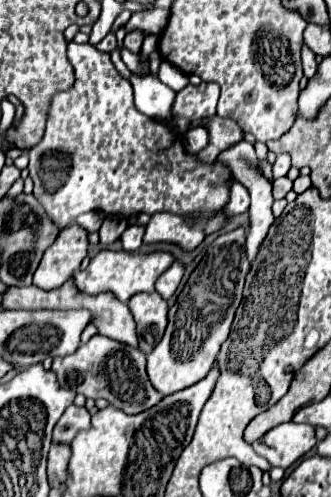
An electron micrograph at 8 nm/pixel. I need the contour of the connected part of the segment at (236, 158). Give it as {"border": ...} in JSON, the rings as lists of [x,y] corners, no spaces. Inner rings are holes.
{"border":[[[241,140],[241,142],[237,142],[237,144],[229,146],[229,148],[225,148],[225,150],[217,156],[217,162],[227,164],[229,170],[231,170],[231,174],[233,174],[241,184],[245,184],[245,188],[247,188],[249,194],[251,194],[249,226],[247,226],[247,254],[249,254],[249,260],[253,262],[255,256],[257,256],[257,252],[259,252],[259,248],[261,248],[261,244],[263,244],[263,240],[265,240],[265,236],[267,236],[269,226],[271,226],[273,220],[275,220],[275,216],[273,216],[273,212],[271,212],[271,206],[273,206],[271,182],[269,182],[267,176],[263,176],[263,172],[259,170],[259,166],[257,166],[259,160],[257,160],[255,148],[253,148],[253,144],[249,144],[247,140]]]}

